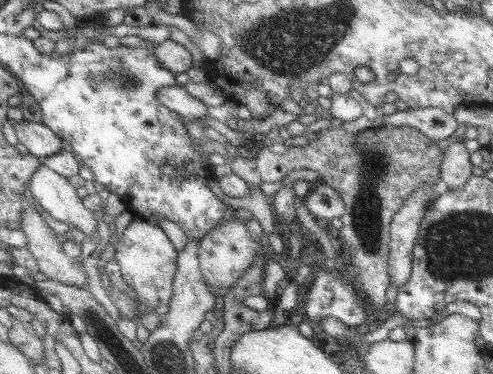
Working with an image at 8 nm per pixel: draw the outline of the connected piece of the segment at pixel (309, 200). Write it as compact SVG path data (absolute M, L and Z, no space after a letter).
M324 182L316 186L304 198L304 208L316 218L316 220L331 221L333 218L341 218L346 210L342 197Z

